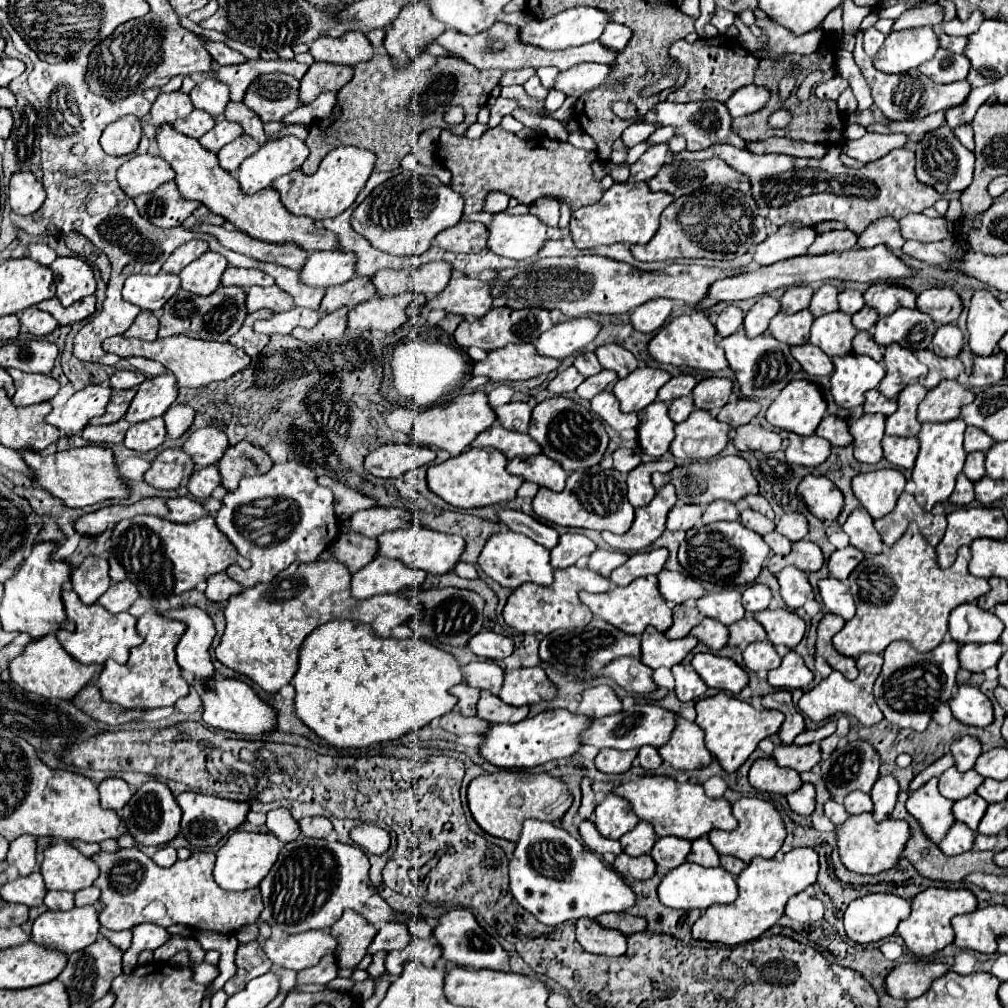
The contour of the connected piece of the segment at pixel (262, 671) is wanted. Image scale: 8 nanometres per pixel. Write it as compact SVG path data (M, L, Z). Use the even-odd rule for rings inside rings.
M335 558L311 564L295 562L287 570L279 572L269 584L247 588L227 602L227 628L215 656L227 668L247 676L265 692L275 694L295 676L299 666L299 648L317 626L337 618L349 618L367 622L375 628L377 636L389 638L391 628L409 622L417 612L419 606L415 600L393 594L381 594L367 600L353 598L351 572Z

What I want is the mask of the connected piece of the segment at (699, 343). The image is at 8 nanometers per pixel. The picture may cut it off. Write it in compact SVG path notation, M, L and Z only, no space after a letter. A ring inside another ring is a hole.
M695 310L689 316L687 314L677 316L669 324L665 324L649 342L649 354L657 362L671 364L671 366L689 366L689 368L711 370L711 372L727 368L727 358L723 350L715 344L715 326L701 310Z

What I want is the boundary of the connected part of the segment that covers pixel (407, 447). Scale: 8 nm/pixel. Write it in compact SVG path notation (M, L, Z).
M385 444L365 458L365 470L377 478L401 478L405 472L431 464L435 452L417 444Z

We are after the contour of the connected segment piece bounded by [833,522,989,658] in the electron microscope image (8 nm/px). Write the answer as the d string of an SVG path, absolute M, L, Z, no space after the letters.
M911 522L887 554L867 556L847 578L857 614L833 636L835 650L843 656L859 658L863 652L883 652L891 642L907 640L917 652L931 652L947 634L951 610L989 592L989 582L967 570L969 558L969 548L961 546L955 564L947 570L939 568L935 548L925 542L917 524Z

